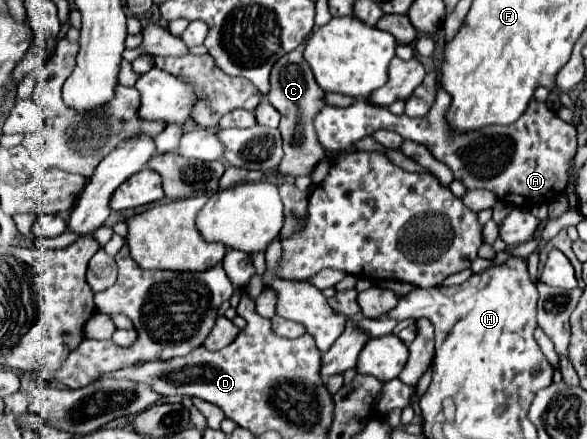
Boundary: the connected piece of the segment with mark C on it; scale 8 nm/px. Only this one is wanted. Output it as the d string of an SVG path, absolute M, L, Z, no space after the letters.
M312 32L304 38L304 42L284 54L272 68L270 72L270 92L268 92L268 100L270 104L282 114L282 120L280 120L280 134L282 134L282 140L284 140L284 158L278 166L278 172L280 174L286 174L286 176L312 176L316 164L326 158L326 150L318 144L318 136L316 136L316 130L314 130L314 118L316 114L326 106L324 102L324 90L316 84L314 80L314 74L310 70L310 64L304 60L304 46L308 42L308 38L312 36Z

